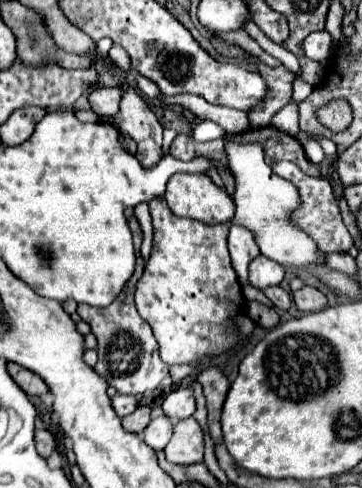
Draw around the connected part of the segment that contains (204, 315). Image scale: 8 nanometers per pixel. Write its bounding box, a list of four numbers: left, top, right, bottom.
[135,199,247,365]

